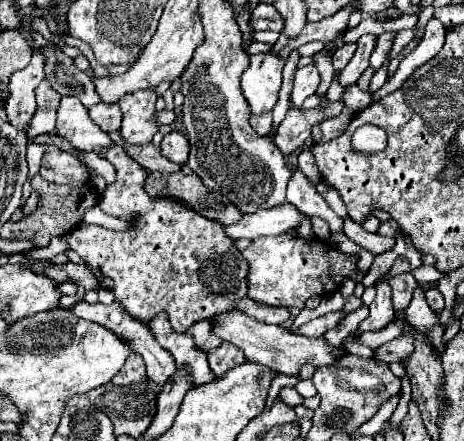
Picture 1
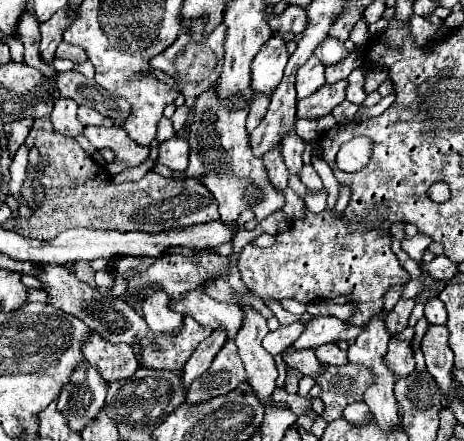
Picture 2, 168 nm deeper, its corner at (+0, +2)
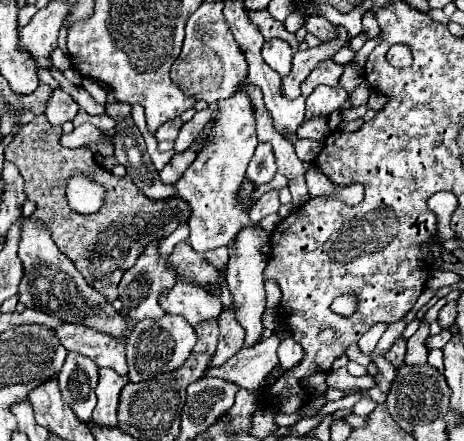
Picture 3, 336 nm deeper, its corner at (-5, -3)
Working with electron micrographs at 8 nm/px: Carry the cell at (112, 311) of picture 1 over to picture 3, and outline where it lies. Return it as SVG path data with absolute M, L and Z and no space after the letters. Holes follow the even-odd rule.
M22 218L20 226L20 242L18 242L18 258L24 266L24 278L18 286L18 300L26 308L40 310L48 316L56 316L64 322L76 322L90 328L98 328L100 332L108 332L110 336L122 338L126 330L126 318L116 312L110 302L90 288L82 274L74 268L72 260L68 260L50 236L50 228L42 220Z

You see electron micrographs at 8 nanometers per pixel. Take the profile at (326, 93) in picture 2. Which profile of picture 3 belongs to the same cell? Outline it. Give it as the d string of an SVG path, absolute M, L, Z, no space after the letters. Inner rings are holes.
M310 120L308 124L304 124L296 130L298 138L310 138L310 140L318 140L318 142L324 142L328 134L330 134L328 120Z

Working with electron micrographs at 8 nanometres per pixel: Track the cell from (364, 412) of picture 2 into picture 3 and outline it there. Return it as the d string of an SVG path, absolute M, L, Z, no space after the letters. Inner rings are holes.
M360 398L356 404L354 404L354 414L360 414L360 416L368 416L372 410L376 408L376 402L370 400L370 398Z

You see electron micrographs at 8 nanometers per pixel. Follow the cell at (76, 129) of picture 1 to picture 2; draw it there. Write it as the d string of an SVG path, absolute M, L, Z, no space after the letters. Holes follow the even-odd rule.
M57 99L53 113L51 113L51 123L55 127L57 133L65 135L65 137L77 137L85 133L85 127L79 123L77 119L77 103L73 99Z

